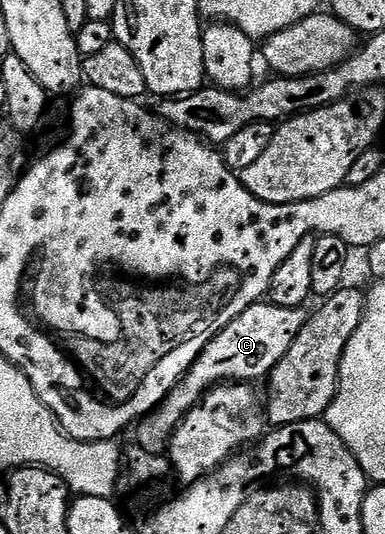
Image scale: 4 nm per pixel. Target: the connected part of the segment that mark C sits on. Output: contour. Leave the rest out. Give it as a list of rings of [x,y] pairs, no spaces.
[[[261,301],[250,305],[230,325],[221,329],[208,342],[201,353],[185,371],[183,378],[172,388],[155,410],[145,418],[140,427],[138,443],[150,452],[157,450],[159,443],[167,444],[176,426],[185,415],[204,398],[213,387],[225,381],[256,381],[263,380],[272,374],[272,370],[286,357],[286,349],[294,343],[294,337],[302,333],[302,325],[306,325],[310,311],[307,306],[283,307],[271,301]]]

